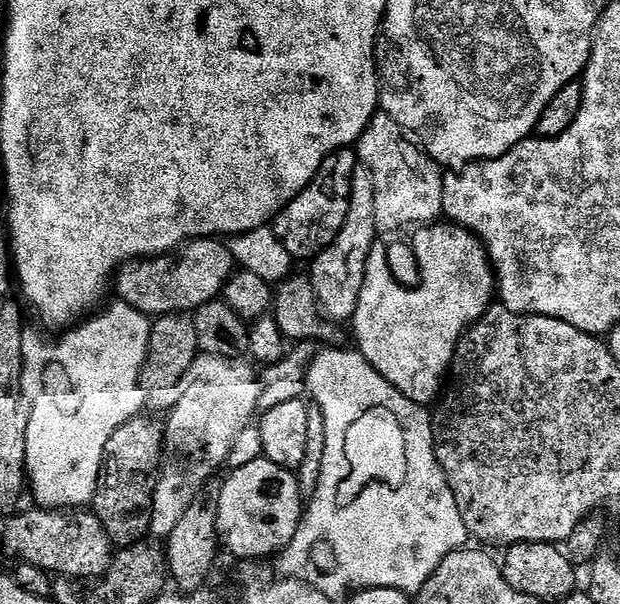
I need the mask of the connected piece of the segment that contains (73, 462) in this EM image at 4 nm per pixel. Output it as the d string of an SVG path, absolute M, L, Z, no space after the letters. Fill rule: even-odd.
M117 302L117 307L112 307L108 315L100 315L96 319L96 327L80 327L68 329L57 343L47 343L44 339L39 339L31 333L25 334L21 342L22 355L24 358L23 367L20 370L20 382L18 384L18 394L26 408L26 418L24 419L24 465L26 468L26 479L30 484L30 495L36 498L35 506L40 509L84 509L91 504L96 496L96 482L100 479L100 464L104 462L104 446L111 435L113 429L124 422L129 414L128 406L132 403L132 398L138 392L140 381L140 370L148 356L148 346L150 345L150 333L152 332L152 319L144 315L137 307L130 306L129 303Z

